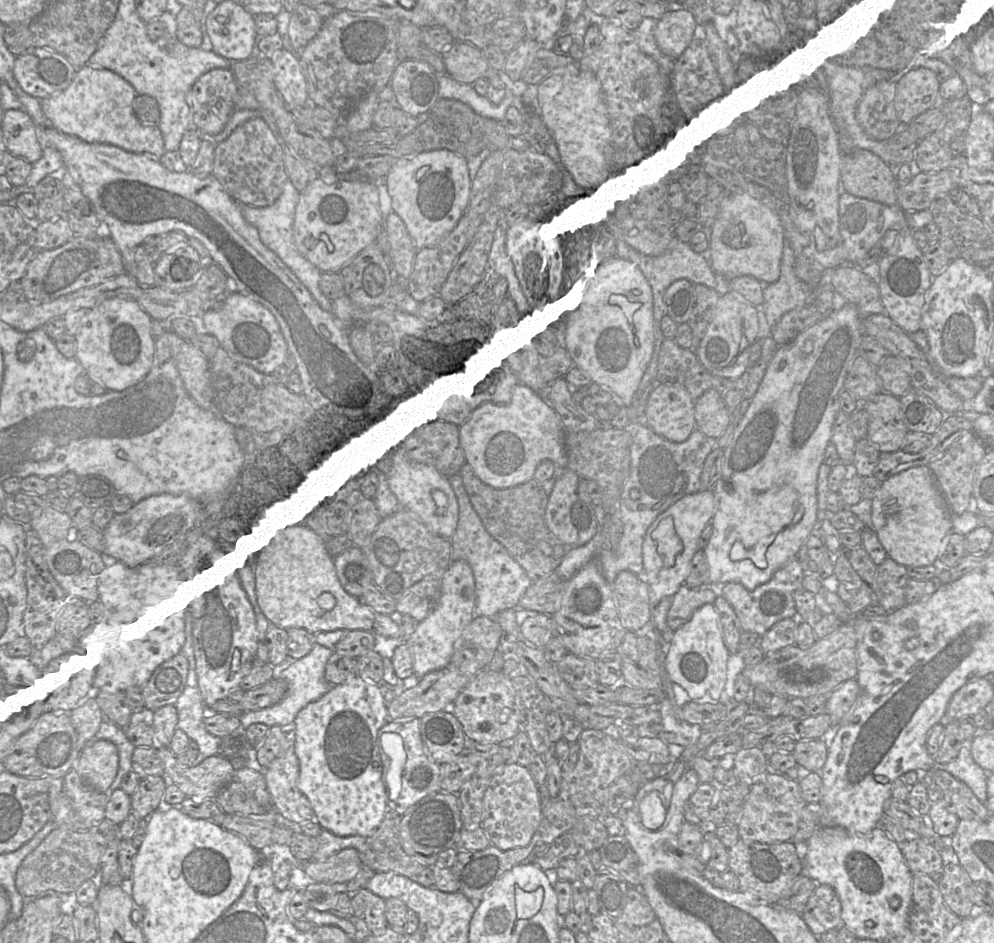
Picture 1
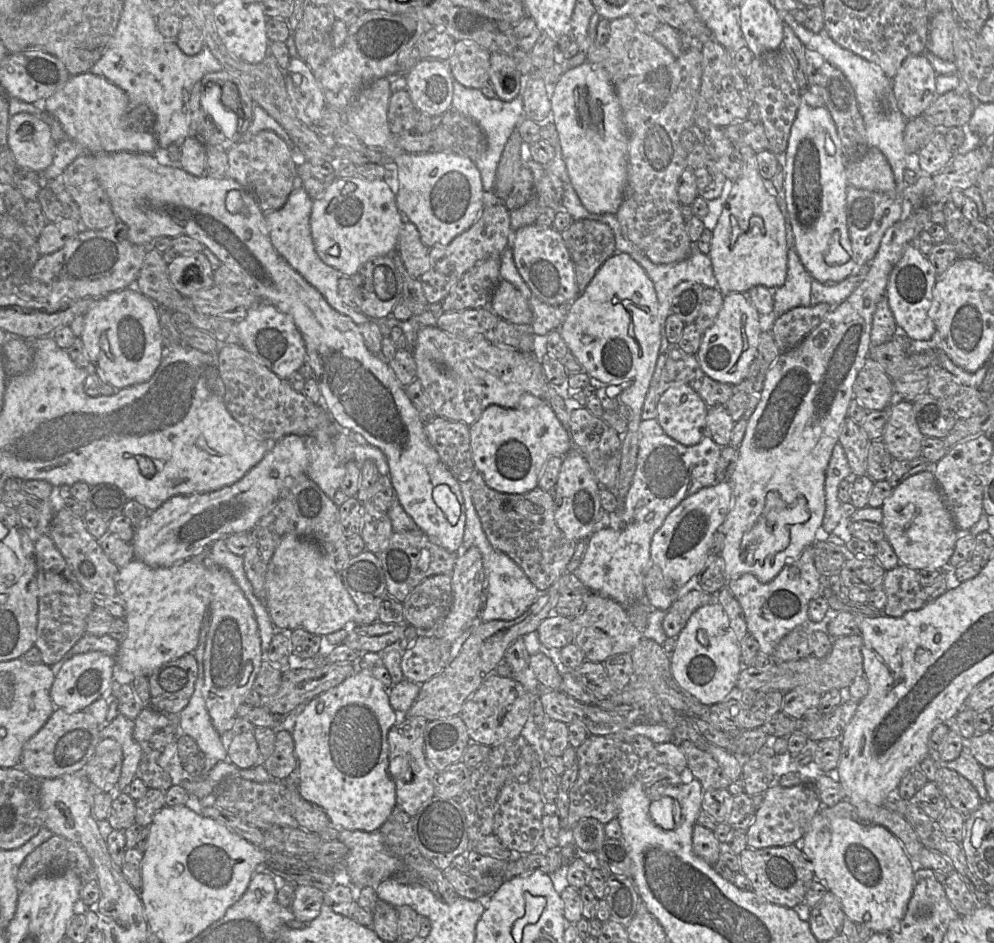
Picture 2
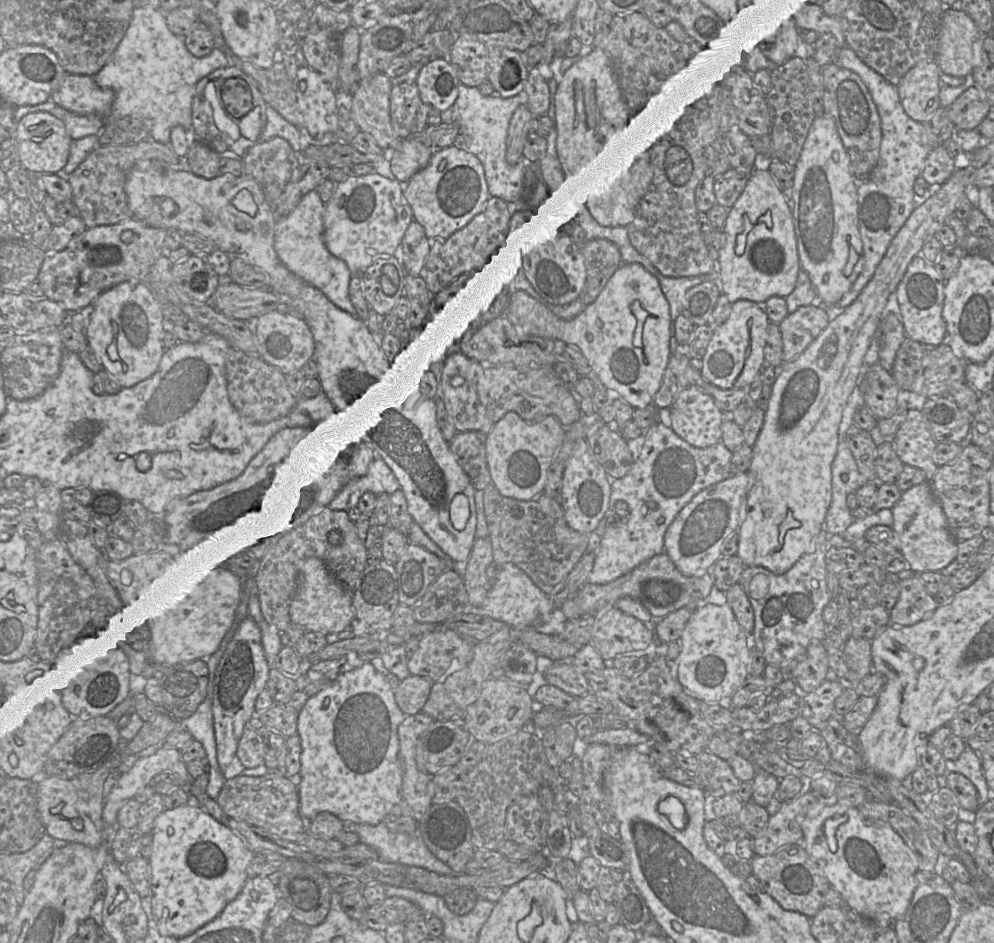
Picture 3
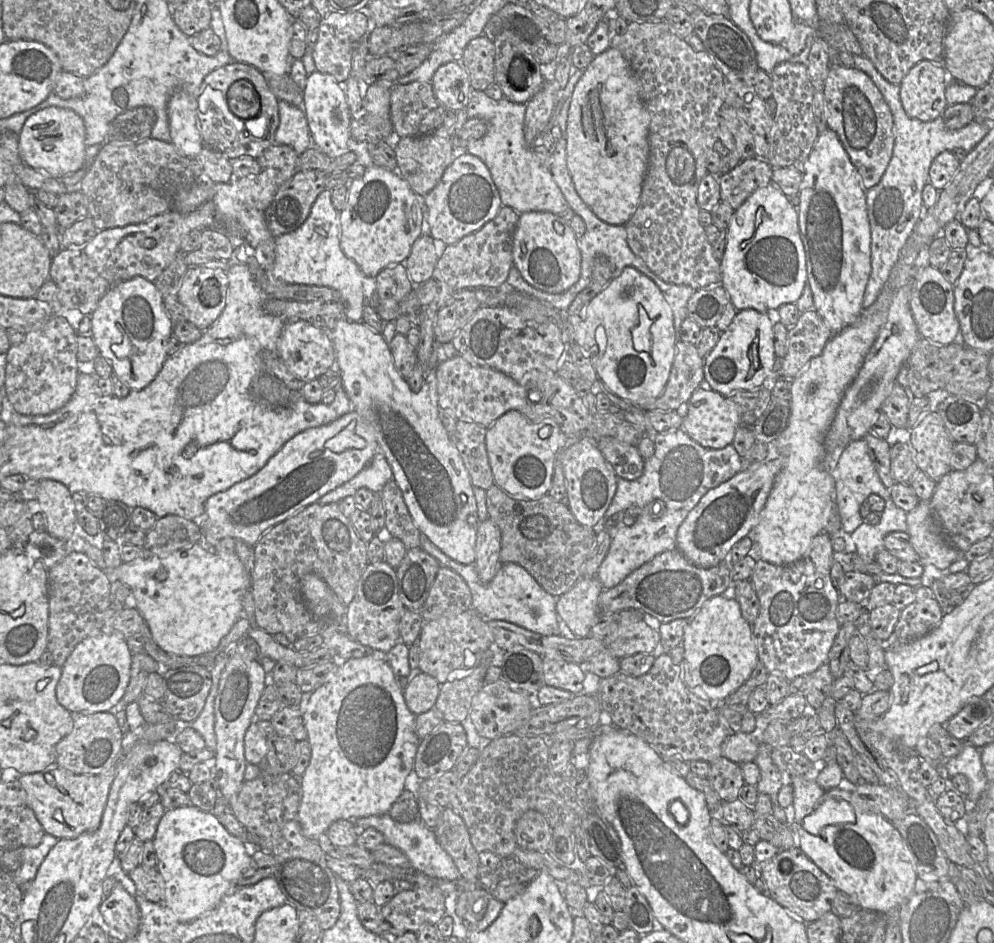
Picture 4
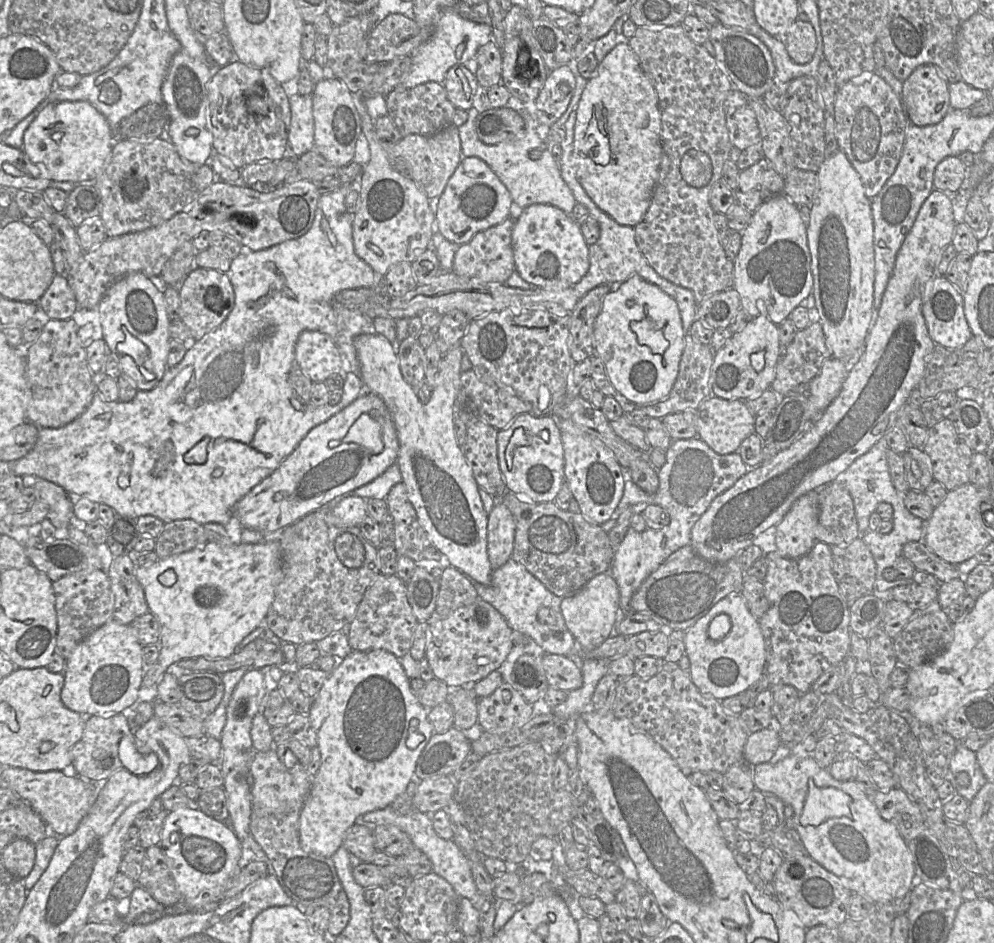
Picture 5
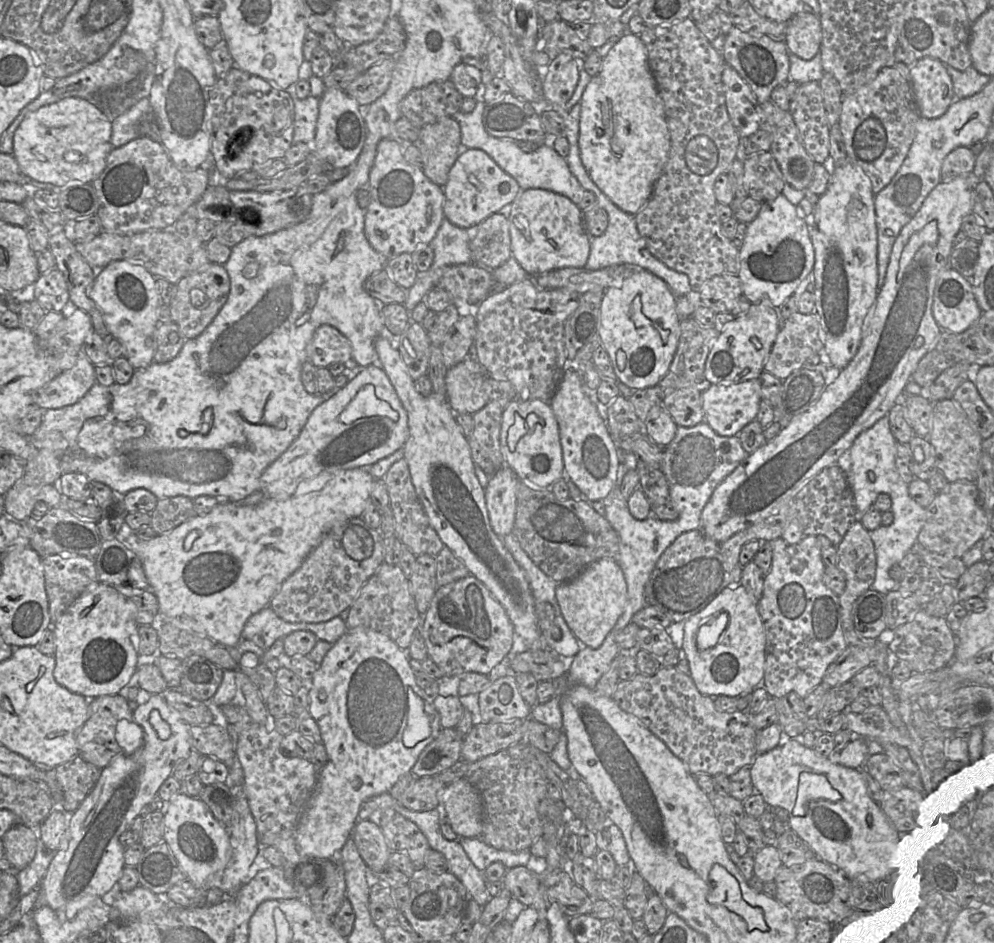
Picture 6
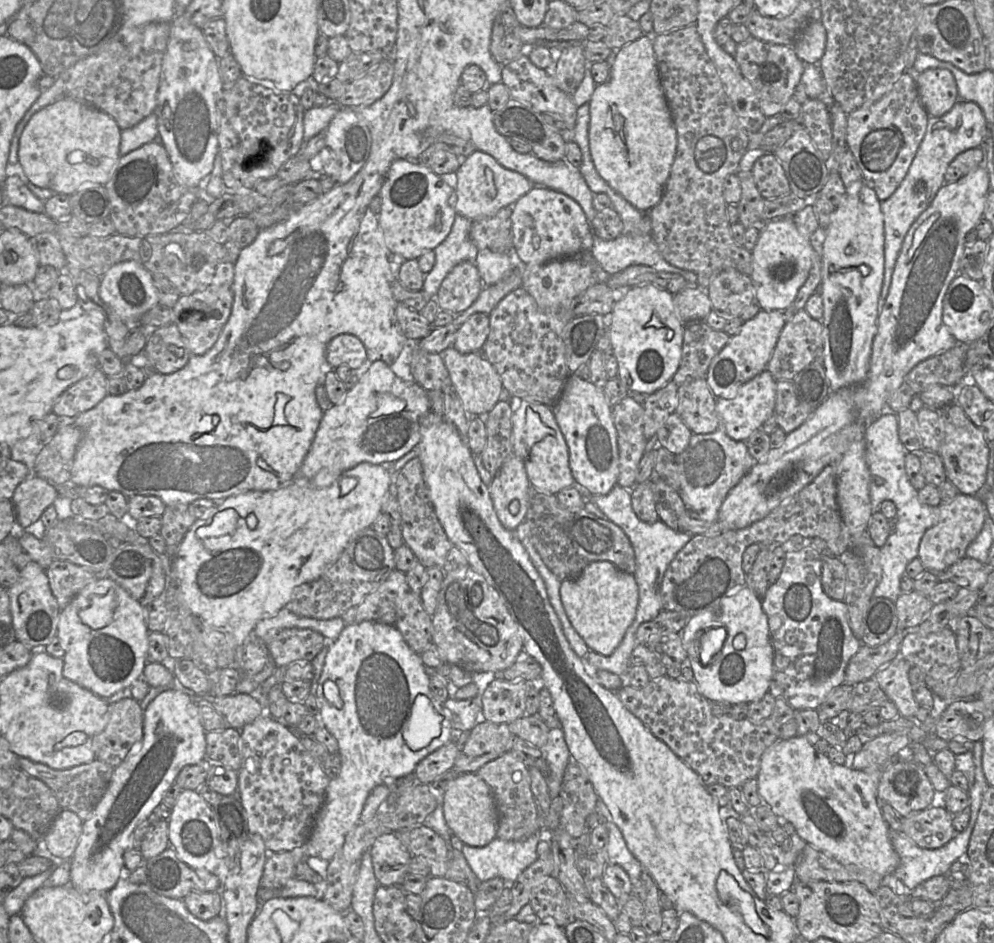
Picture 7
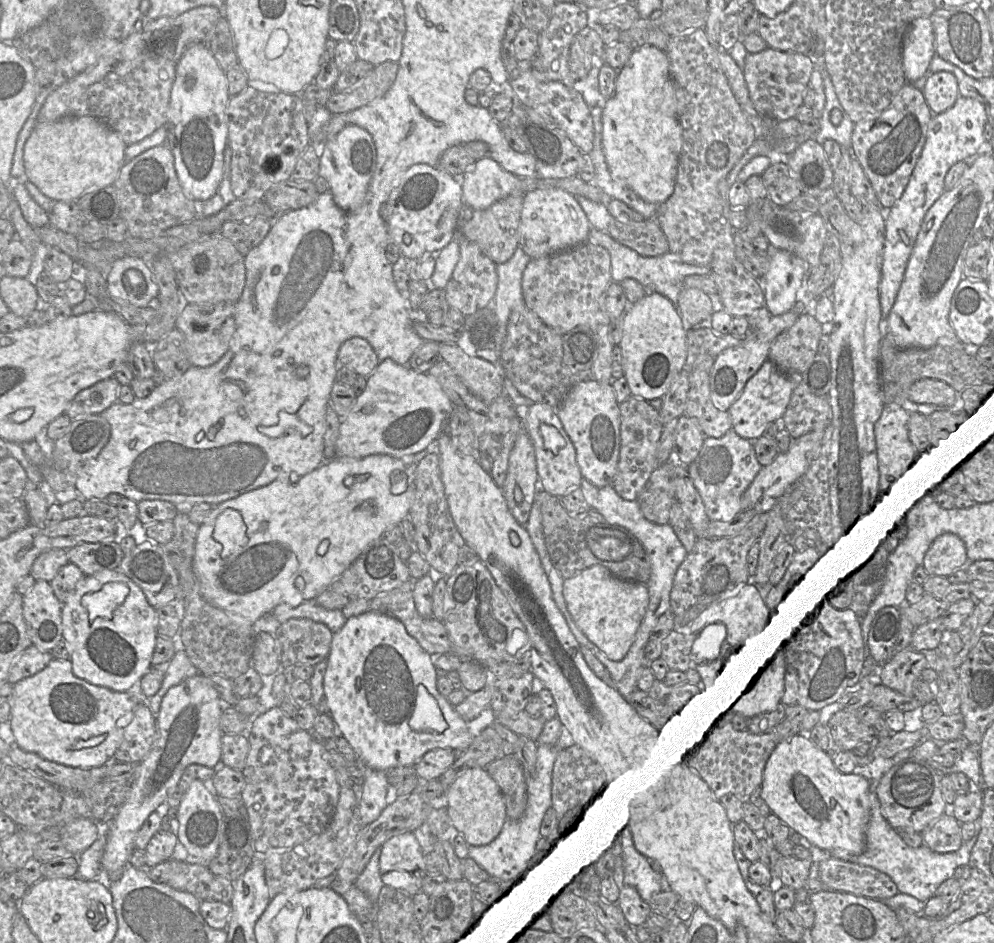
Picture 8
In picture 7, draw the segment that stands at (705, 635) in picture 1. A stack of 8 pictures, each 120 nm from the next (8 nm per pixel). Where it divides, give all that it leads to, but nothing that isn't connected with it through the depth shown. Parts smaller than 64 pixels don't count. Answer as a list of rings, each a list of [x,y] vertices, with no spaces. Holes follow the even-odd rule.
[[[747,586],[738,587],[729,592],[720,601],[715,603],[707,611],[689,618],[686,626],[679,632],[683,640],[683,646],[687,652],[688,662],[694,674],[694,682],[698,691],[708,700],[724,701],[730,704],[751,703],[759,701],[769,692],[774,669],[774,648],[768,625],[768,618],[762,609],[762,599]],[[724,627],[727,630],[725,644],[716,653],[718,656],[711,662],[707,662],[704,649],[700,644],[701,636],[710,628]],[[737,634],[743,634],[746,638],[746,646],[742,650],[736,650],[733,639]]]

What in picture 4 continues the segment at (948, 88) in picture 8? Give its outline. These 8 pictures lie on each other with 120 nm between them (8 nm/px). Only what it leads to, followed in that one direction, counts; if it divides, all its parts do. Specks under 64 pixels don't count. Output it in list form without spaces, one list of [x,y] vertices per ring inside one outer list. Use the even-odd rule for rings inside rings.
[[[919,61],[899,85],[900,100],[909,117],[932,121],[942,116],[948,105],[945,98],[947,71],[942,63]]]

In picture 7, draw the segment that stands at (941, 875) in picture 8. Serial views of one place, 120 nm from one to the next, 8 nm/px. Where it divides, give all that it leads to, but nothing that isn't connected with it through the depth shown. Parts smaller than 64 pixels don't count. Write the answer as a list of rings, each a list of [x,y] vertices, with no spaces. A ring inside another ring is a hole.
[[[976,819],[969,820],[964,831],[957,832],[948,843],[937,849],[921,848],[903,833],[890,829],[891,843],[899,856],[899,865],[891,875],[900,880],[910,890],[934,876],[947,875],[950,872],[951,865],[960,857],[966,855],[975,823]]]

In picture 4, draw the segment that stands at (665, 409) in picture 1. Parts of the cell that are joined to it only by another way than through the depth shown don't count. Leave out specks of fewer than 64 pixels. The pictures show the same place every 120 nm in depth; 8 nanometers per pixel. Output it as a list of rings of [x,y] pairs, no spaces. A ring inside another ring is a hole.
[[[701,386],[692,393],[687,404],[682,404],[676,412],[682,417],[679,429],[706,448],[722,449],[732,444],[735,432],[741,426],[741,413],[737,406],[722,394]]]

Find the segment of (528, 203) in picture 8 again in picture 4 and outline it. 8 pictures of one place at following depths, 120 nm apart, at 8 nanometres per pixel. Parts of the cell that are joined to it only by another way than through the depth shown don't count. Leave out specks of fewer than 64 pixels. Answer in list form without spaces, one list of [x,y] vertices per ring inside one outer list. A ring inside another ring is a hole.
[[[546,211],[519,213],[513,233],[512,259],[524,280],[547,292],[560,293],[575,284],[581,272],[581,251],[574,231],[562,217]]]

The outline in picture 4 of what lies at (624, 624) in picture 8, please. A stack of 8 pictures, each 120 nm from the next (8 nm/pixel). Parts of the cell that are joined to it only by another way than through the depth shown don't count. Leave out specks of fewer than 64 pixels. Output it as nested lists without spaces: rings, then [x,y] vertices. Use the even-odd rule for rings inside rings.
[[[582,577],[556,599],[556,612],[577,638],[589,637],[600,614],[598,598],[604,590],[596,577]]]

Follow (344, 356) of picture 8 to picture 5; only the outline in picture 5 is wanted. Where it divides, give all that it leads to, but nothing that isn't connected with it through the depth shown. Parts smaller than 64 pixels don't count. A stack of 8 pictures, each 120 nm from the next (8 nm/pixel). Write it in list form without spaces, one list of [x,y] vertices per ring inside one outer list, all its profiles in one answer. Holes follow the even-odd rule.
[[[304,330],[299,335],[295,345],[294,363],[299,365],[312,382],[323,382],[329,376],[343,372],[342,358],[336,344],[329,335],[315,330]]]

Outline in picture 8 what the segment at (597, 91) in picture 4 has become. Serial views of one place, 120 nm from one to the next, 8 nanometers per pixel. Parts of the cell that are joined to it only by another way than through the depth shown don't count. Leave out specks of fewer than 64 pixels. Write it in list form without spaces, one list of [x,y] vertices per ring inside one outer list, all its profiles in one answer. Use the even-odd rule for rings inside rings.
[[[642,45],[633,49],[627,63],[620,70],[617,70],[614,93],[605,101],[602,108],[602,147],[608,169],[613,179],[620,185],[625,185],[643,200],[654,204],[663,204],[671,196],[675,187],[682,148],[682,127],[677,115],[675,88],[669,73],[669,64],[664,51],[652,45]]]

